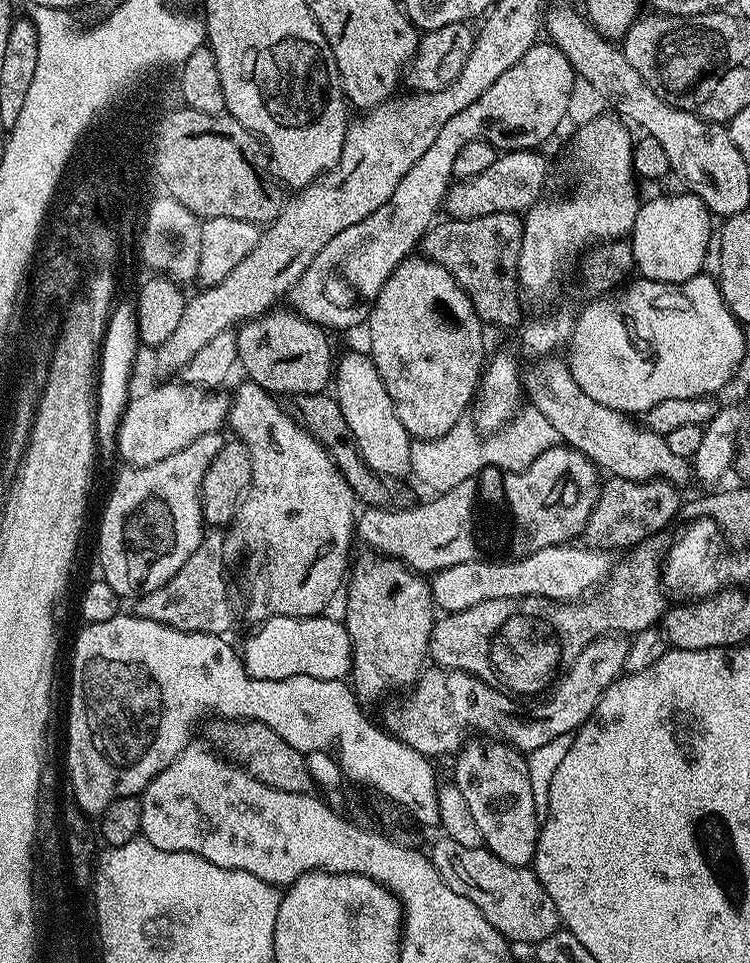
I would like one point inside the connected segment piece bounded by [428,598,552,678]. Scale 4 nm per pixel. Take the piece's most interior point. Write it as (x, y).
(458, 642)

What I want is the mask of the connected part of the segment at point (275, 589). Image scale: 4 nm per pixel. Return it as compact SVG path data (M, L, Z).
M243 382L236 388L236 393L231 393L230 403L228 405L227 427L232 427L236 434L235 439L244 444L248 450L249 457L252 460L252 484L248 488L248 493L236 513L235 519L230 524L232 530L232 540L244 552L252 552L248 556L248 616L255 622L263 622L269 616L319 616L325 611L324 608L332 600L332 595L336 591L341 591L342 585L346 580L346 573L350 568L350 556L348 560L348 551L354 544L354 529L358 519L358 496L350 488L350 483L340 473L338 466L332 461L330 454L308 432L304 424L291 420L282 409L276 405L277 397L273 393L267 392L262 386L251 382Z

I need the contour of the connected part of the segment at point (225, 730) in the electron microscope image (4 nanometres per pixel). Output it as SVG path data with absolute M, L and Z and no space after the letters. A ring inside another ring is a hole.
M257 720L239 722L216 722L209 730L207 739L217 753L223 754L234 764L239 764L258 782L283 792L311 793L314 781L308 769L308 757L303 752L294 750L269 724Z

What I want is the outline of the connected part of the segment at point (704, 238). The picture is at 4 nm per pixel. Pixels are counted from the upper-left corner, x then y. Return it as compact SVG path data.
M683 195L645 199L639 205L630 243L635 271L643 279L657 280L663 284L685 284L690 278L701 275L703 268L700 267L708 256L708 243L714 240L714 217L697 196Z

